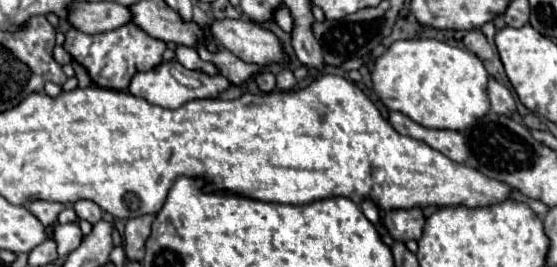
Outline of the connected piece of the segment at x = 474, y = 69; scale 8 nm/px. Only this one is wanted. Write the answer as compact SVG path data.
M437 39L395 41L375 59L371 71L373 89L389 111L401 111L423 127L453 131L467 129L487 113L487 77L475 53Z

